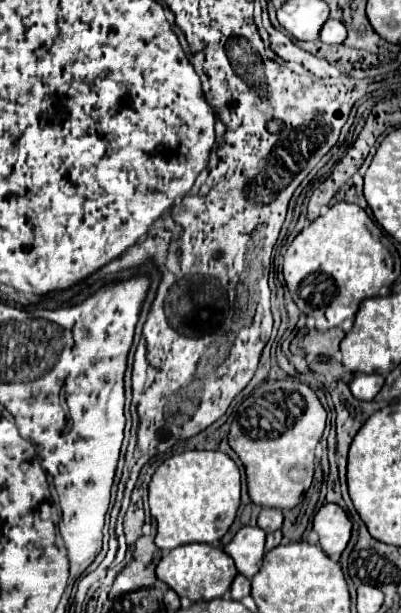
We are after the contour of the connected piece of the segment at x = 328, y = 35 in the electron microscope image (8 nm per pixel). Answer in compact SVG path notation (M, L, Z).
M329 19L323 29L321 29L321 37L319 37L323 43L327 45L339 45L347 39L347 29L343 27L343 23L339 23L337 19Z

